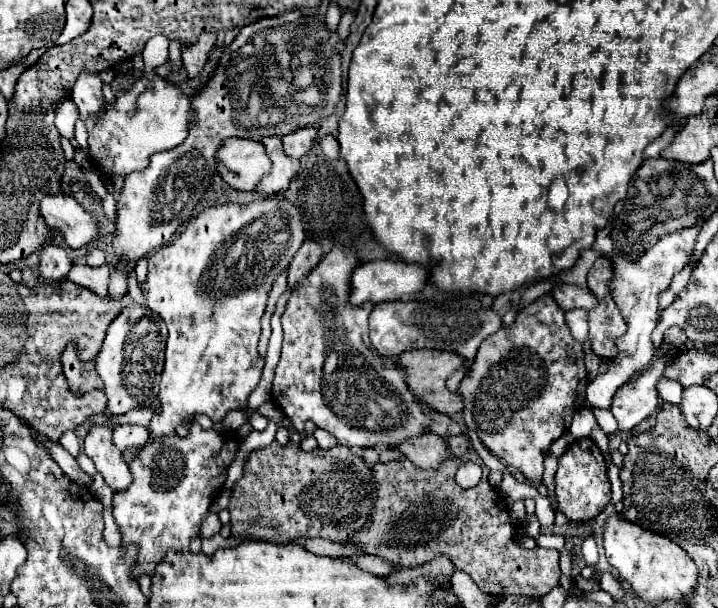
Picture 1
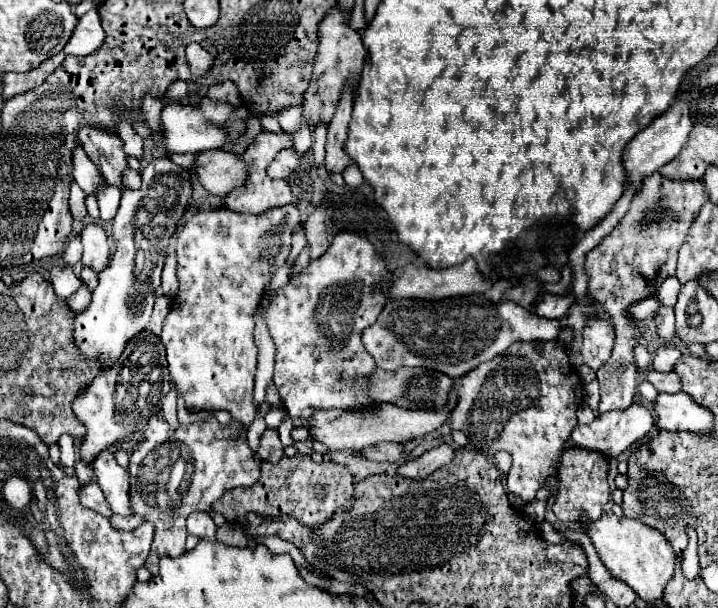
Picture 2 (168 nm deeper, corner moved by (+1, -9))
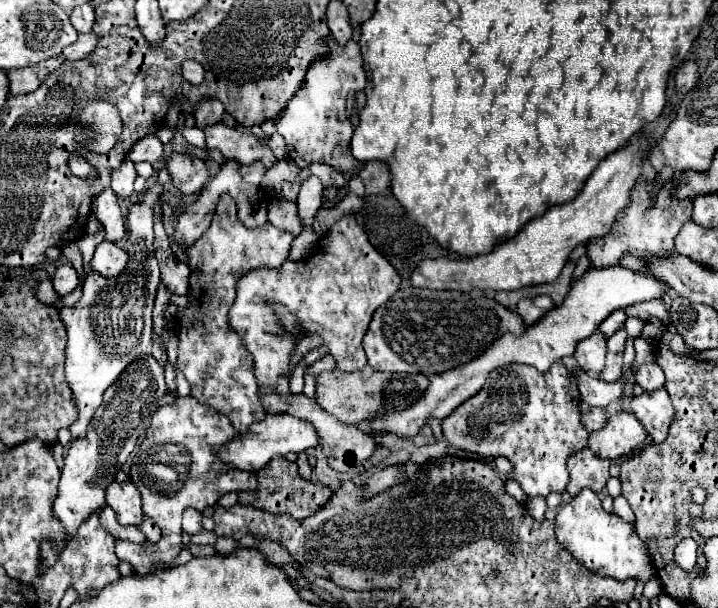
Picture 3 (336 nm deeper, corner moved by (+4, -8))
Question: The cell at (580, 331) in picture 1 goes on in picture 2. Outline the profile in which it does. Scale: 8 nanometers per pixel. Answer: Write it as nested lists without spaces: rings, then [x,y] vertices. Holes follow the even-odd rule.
[[[473,293],[441,301],[389,301],[377,317],[375,325],[363,331],[363,345],[381,369],[395,371],[399,367],[429,367],[455,379],[463,377],[479,363],[491,361],[495,355],[503,353],[515,341],[553,341],[559,337],[561,331],[561,321],[531,315],[527,309],[519,307],[513,301],[493,301],[485,293]]]

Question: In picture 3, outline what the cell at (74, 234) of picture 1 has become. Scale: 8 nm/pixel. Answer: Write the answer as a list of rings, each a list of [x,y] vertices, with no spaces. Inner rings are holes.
[[[102,242],[98,244],[96,252],[94,252],[94,258],[92,258],[92,268],[96,272],[100,272],[102,276],[106,278],[112,278],[112,276],[120,276],[122,272],[128,270],[128,252],[118,248],[116,244],[108,244],[108,242]]]

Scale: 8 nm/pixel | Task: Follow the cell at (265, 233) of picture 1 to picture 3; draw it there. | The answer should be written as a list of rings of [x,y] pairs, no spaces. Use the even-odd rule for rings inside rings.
[[[220,196],[218,206],[216,206],[216,214],[212,218],[210,228],[204,232],[204,236],[194,242],[190,248],[186,248],[186,254],[190,258],[190,266],[192,266],[192,274],[190,274],[190,294],[188,294],[188,308],[178,310],[178,338],[180,338],[180,346],[178,346],[178,362],[176,366],[184,372],[186,380],[192,386],[192,396],[202,402],[212,406],[216,412],[224,414],[230,418],[230,424],[238,430],[244,432],[244,428],[248,428],[250,424],[264,420],[266,412],[258,400],[258,384],[254,378],[254,360],[252,354],[244,348],[242,338],[230,330],[228,326],[228,310],[234,302],[236,296],[236,284],[238,280],[250,272],[252,268],[280,268],[282,262],[288,258],[290,254],[290,246],[292,246],[294,234],[274,228],[272,224],[262,224],[260,228],[246,228],[238,216],[236,216],[236,202],[230,196]]]

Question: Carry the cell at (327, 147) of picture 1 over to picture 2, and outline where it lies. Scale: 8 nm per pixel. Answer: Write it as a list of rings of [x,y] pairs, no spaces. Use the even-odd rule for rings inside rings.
[[[349,165],[343,169],[343,179],[347,185],[351,187],[359,187],[363,183],[363,177],[361,177],[361,171],[355,167],[355,165]]]

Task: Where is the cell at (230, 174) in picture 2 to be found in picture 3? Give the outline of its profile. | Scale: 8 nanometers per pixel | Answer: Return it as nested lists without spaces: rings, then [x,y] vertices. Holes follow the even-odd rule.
[[[172,152],[164,164],[172,178],[172,184],[182,194],[198,194],[208,182],[208,166],[198,156]]]

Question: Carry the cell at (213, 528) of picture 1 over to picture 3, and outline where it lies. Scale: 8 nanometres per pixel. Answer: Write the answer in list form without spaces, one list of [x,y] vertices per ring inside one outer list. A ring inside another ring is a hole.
[[[186,508],[184,518],[182,518],[182,530],[186,530],[188,534],[200,532],[202,530],[202,514],[194,508]]]

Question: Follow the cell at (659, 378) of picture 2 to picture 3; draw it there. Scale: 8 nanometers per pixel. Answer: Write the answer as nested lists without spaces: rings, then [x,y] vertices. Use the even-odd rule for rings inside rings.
[[[656,362],[642,364],[642,366],[638,368],[638,372],[636,372],[636,382],[638,382],[644,390],[648,390],[648,392],[658,390],[658,388],[664,386],[664,372],[662,372],[662,368],[660,368]]]

